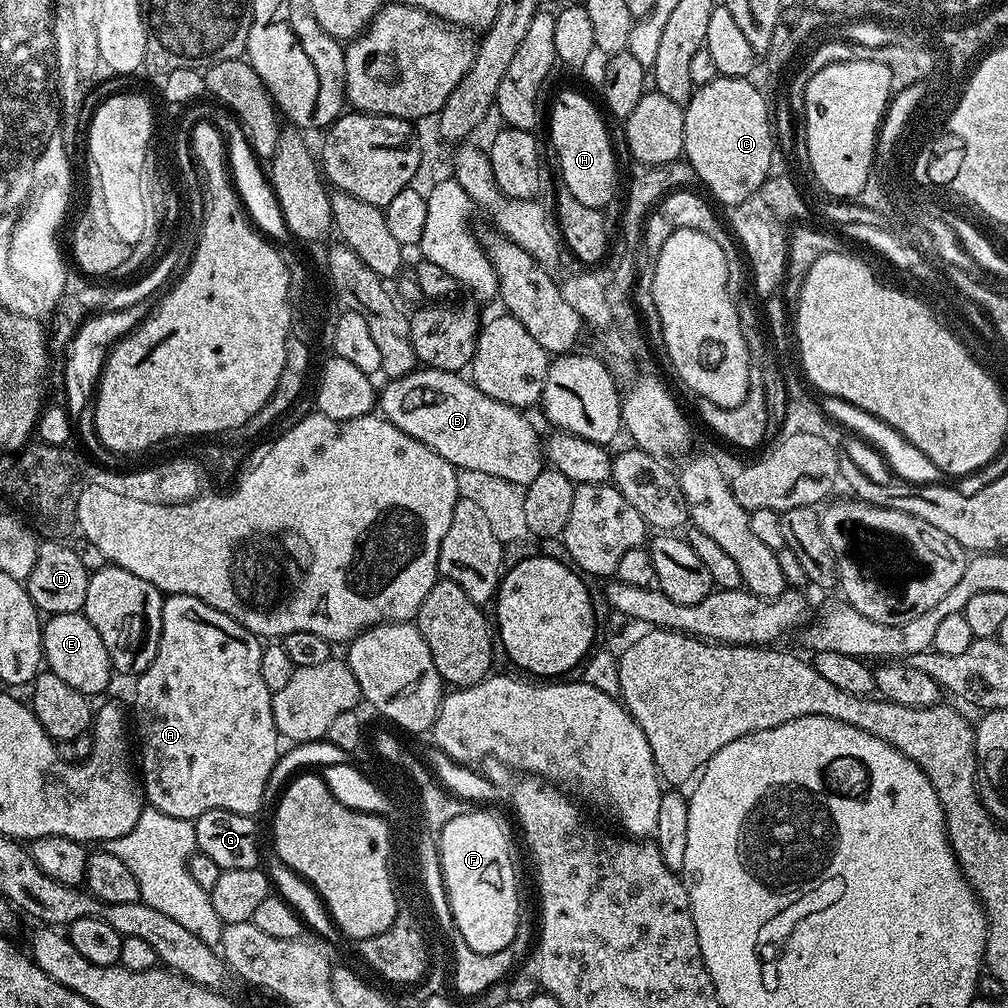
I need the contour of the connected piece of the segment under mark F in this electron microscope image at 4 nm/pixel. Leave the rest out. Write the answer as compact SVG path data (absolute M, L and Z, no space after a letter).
M471 810L446 823L440 832L441 874L448 906L466 946L478 954L513 947L520 928L520 892L516 889L516 868L508 849L508 836L496 816Z

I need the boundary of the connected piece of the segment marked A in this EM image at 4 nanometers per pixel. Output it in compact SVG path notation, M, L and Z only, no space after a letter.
M171 594L164 596L164 605L162 606L162 634L158 642L158 654L154 654L154 662L150 662L150 666L140 676L135 677L136 684L136 720L134 716L134 732L140 735L140 764L138 760L138 772L142 777L142 796L151 807L162 810L162 814L170 814L170 818L182 818L183 820L191 820L195 822L199 816L206 814L206 810L230 810L234 814L242 814L243 816L255 817L256 811L266 804L264 791L267 786L267 779L270 778L270 772L274 770L274 766L282 753L282 737L274 726L274 710L272 709L271 690L266 686L266 682L262 682L262 644L250 630L246 630L246 626L242 626L234 618L230 618L226 614L222 614L222 610L214 610L214 606L206 606L206 602L202 602L193 596L173 596Z

